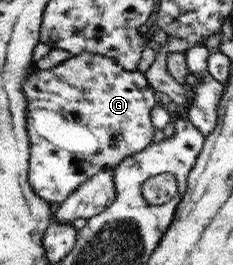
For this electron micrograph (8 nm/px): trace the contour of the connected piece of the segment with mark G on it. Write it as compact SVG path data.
M90 52L71 55L70 58L67 58L52 69L34 71L34 75L27 77L27 81L23 83L22 89L27 98L27 130L30 133L30 183L32 190L46 202L63 203L80 185L91 180L101 170L113 168L113 166L116 167L120 162L126 160L127 157L143 151L153 143L152 136L154 136L155 126L150 124L150 112L154 112L156 106L156 98L154 98L154 92L152 92L153 88L148 86L144 73L140 73L138 70L126 71L112 58Z

